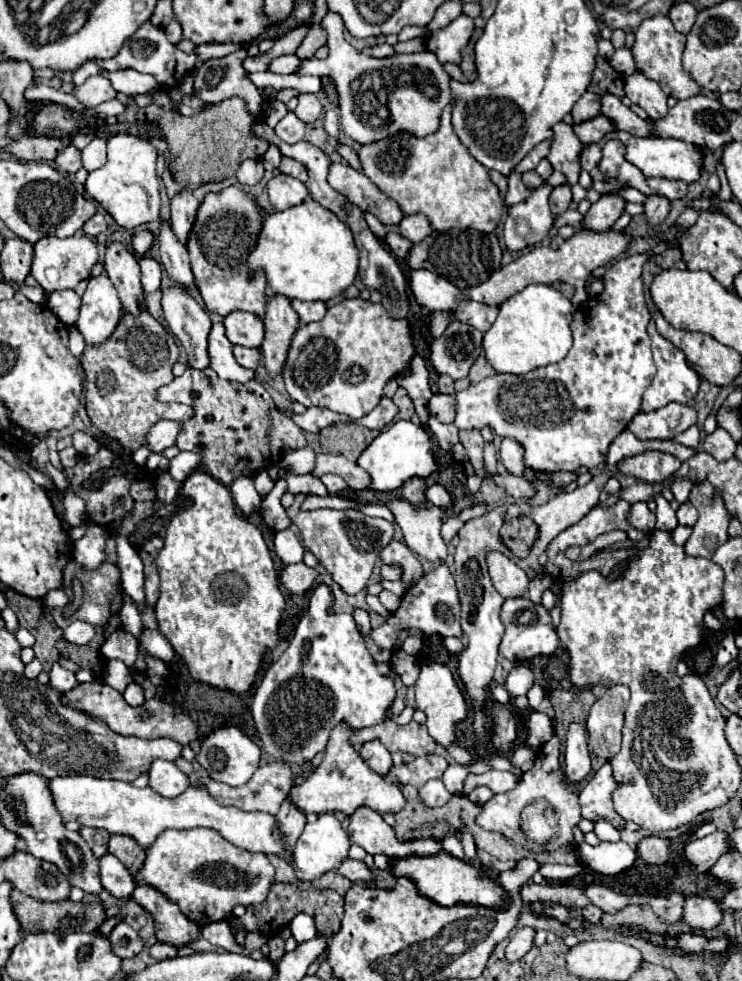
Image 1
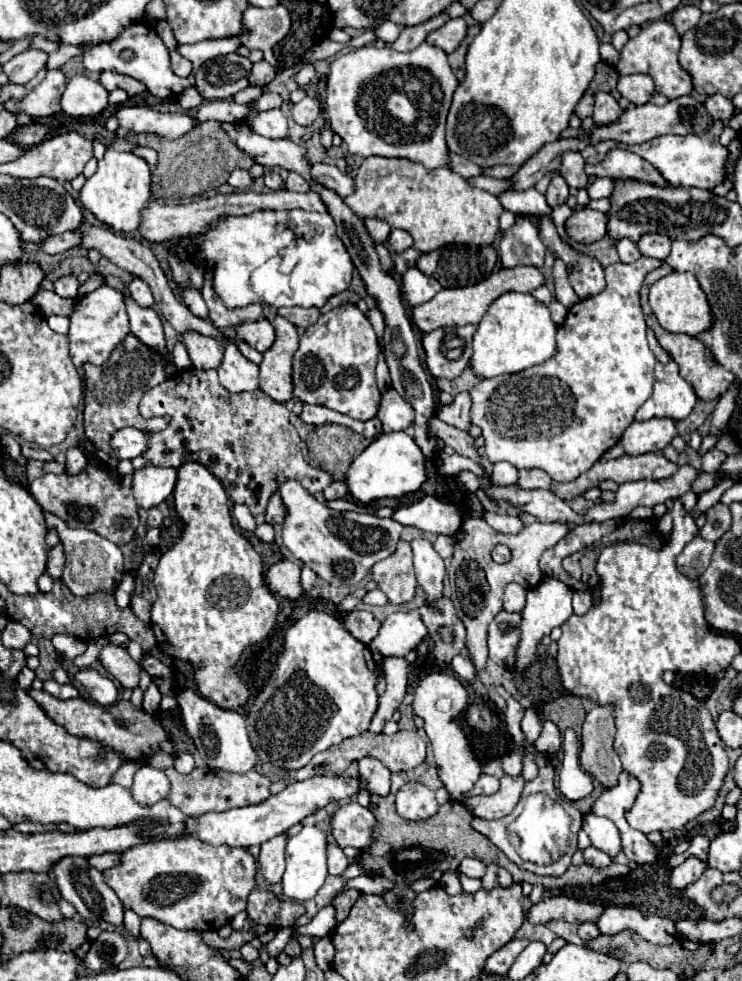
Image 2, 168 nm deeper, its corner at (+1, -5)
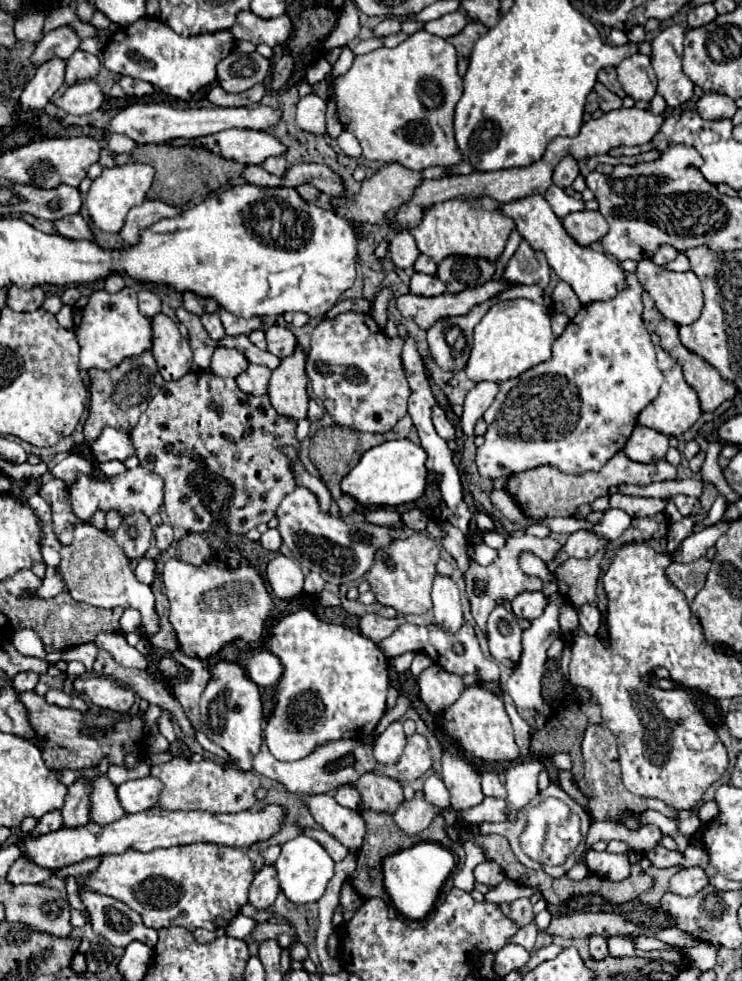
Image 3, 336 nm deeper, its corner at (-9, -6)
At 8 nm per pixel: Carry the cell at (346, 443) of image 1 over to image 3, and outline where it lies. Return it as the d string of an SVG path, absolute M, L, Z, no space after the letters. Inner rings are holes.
M407 418L407 420L403 420L405 422L405 426L403 424L397 424L393 430L389 430L389 432L385 432L385 434L369 434L369 432L357 432L357 430L351 430L351 428L347 428L347 426L339 426L339 424L333 424L333 426L325 426L325 428L321 428L321 430L317 430L313 436L311 436L311 452L309 452L309 456L311 456L311 462L319 468L319 472L321 472L321 478L325 480L325 484L327 484L327 488L331 490L331 494L333 494L333 498L337 500L343 492L341 492L341 480L349 474L349 470L351 468L355 468L357 466L357 462L361 460L361 456L363 456L363 452L367 452L369 448L373 448L373 446L379 446L379 444L383 444L383 442L387 442L387 440L391 440L391 438L405 438L407 434L409 434L409 430L411 430L411 420Z

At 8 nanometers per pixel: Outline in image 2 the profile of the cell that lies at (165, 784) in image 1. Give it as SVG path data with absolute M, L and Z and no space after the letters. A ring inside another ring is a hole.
M143 765L135 773L133 785L131 785L131 795L139 805L149 807L149 805L165 799L167 793L169 793L169 779L165 777L165 773L161 769Z

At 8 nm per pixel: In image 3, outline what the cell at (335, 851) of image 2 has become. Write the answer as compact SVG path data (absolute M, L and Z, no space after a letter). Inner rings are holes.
M303 830L307 836L311 836L311 838L315 838L315 840L319 840L319 844L323 844L323 848L329 852L329 856L335 860L335 862L341 862L341 860L345 860L345 856L349 854L349 850L339 842L339 840L335 840L331 834L327 834L325 830Z

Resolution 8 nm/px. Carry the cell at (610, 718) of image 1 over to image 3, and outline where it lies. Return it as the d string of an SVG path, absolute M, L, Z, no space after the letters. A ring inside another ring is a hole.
M591 724L585 730L585 738L583 738L581 748L583 748L585 780L589 782L589 786L593 790L593 798L589 800L589 804L591 804L591 810L593 810L593 818L595 820L611 820L611 822L617 822L623 810L629 810L629 812L635 812L635 814L641 814L645 810L657 810L657 812L665 814L667 818L675 820L679 824L679 832L681 834L693 836L697 832L697 828L701 826L701 820L695 818L691 812L679 812L679 814L675 814L661 800L649 800L649 798L637 796L637 794L631 794L623 786L623 782L621 782L621 766L619 766L619 758L617 758L617 738L615 738L615 734L609 728L605 728L603 724Z

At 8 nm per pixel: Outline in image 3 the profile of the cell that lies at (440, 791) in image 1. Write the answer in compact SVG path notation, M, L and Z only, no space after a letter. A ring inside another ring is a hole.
M415 794L415 798L403 800L399 804L399 808L393 814L393 820L407 834L419 834L437 818L439 812L441 810L435 804L427 802L421 794Z

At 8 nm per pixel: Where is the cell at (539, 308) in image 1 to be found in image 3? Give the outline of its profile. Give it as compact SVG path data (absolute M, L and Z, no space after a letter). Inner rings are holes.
M527 298L497 302L489 308L489 312L475 328L475 342L465 372L475 382L503 382L509 378L517 378L529 368L549 360L553 342L555 334L551 330L549 308Z

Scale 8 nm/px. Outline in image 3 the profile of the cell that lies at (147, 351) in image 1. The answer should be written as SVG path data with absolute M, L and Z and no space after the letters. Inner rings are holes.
M149 350L139 356L125 358L119 366L107 372L93 368L89 376L91 376L91 404L89 404L89 418L83 428L87 442L95 442L101 436L103 428L107 426L123 430L123 432L131 432L135 424L139 422L139 416L145 412L149 400L165 384L163 376L159 374L157 362Z

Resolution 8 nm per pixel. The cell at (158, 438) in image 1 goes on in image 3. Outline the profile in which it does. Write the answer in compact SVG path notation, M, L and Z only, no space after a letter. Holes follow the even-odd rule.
M103 428L103 434L99 436L99 440L95 440L91 444L91 450L97 458L97 462L109 462L109 460L127 460L135 454L131 436L123 430L115 430L115 428Z

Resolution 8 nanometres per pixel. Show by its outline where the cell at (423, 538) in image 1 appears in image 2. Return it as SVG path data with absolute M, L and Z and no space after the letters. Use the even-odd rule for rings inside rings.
M415 539L411 541L411 547L413 547L417 585L423 589L427 603L433 605L443 595L443 579L445 579L443 559L437 555L437 551L427 539Z

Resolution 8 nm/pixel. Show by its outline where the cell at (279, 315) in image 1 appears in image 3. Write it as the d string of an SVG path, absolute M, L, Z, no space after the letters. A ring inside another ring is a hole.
M297 346L295 352L281 360L273 370L267 390L273 408L293 420L307 416L307 374L305 374L305 348Z

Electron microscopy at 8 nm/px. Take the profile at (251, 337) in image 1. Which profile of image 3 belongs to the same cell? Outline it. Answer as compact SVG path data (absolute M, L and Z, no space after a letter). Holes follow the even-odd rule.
M273 324L271 328L267 328L265 336L267 336L269 352L275 354L277 358L289 356L297 346L297 338L293 336L293 332L285 326L279 326L279 324Z

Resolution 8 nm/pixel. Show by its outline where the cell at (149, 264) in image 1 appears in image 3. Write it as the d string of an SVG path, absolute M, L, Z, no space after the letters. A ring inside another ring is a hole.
M141 290L141 292L139 292L139 310L141 310L143 316L151 318L151 316L155 316L155 314L161 312L161 300L157 298L155 292L151 292L151 290Z

